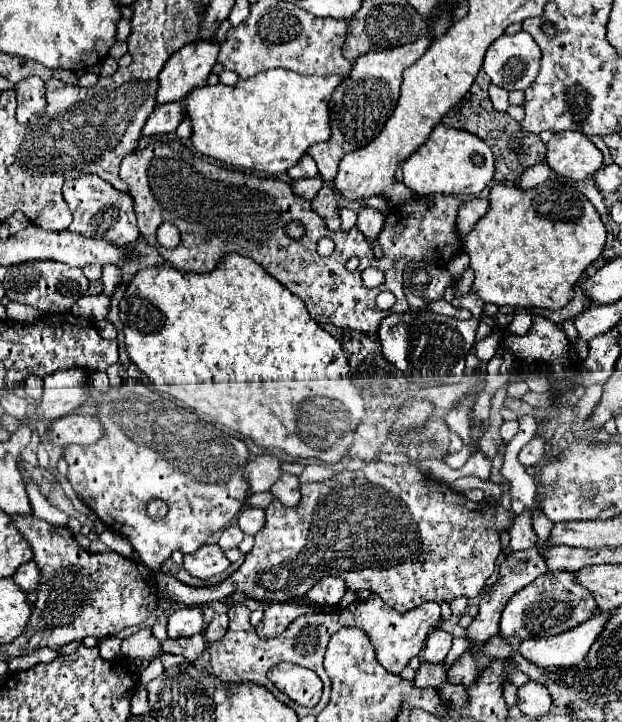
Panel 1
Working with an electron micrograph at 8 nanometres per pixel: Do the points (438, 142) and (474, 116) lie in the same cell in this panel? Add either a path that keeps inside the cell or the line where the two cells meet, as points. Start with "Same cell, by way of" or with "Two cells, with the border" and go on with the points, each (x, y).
Two cells, with the border (441, 123), (471, 132), (488, 144), (495, 156), (495, 174), (493, 178)

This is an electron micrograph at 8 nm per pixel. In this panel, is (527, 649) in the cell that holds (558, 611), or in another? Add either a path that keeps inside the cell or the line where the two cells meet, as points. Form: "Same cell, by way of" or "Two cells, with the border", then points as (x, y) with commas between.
Two cells, with the border (519, 641), (530, 638), (549, 638), (566, 633), (572, 630), (572, 628), (577, 628), (580, 624), (590, 620), (594, 616), (595, 611), (597, 611)

